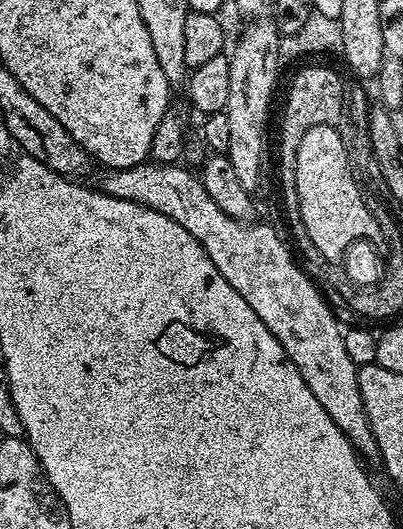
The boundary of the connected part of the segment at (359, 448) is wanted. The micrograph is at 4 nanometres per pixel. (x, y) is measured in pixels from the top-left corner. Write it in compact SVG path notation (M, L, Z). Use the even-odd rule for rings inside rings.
M147 161L128 169L106 169L101 172L103 175L99 177L97 186L106 195L139 203L150 211L164 213L164 217L172 217L172 221L176 221L176 225L184 225L184 229L188 229L188 233L192 233L192 237L196 237L196 241L204 249L204 253L208 253L208 257L212 257L212 265L216 265L216 269L220 269L224 281L228 281L228 285L232 285L232 289L236 289L236 293L240 293L240 297L244 297L244 301L248 301L252 313L256 313L256 317L260 317L260 321L264 321L264 325L268 325L272 337L276 337L276 341L280 341L280 345L292 361L292 365L296 365L296 369L300 369L300 377L304 377L304 385L308 385L308 389L312 389L312 397L316 397L316 401L320 401L320 405L324 405L324 413L328 413L328 417L332 417L332 421L336 421L340 433L344 433L344 437L348 437L354 450L367 464L381 464L382 458L380 449L376 445L376 433L372 433L368 413L364 409L364 397L360 397L359 366L348 357L348 352L344 349L343 328L338 328L338 319L330 312L325 297L318 292L317 285L312 281L314 279L300 266L299 260L292 254L288 243L288 248L286 248L285 241L268 224L258 223L259 221L242 222L228 216L223 209L216 205L215 201L212 201L201 178L195 172L193 175L189 171L189 169L191 170L189 166L186 166L187 168L182 166L178 163Z

